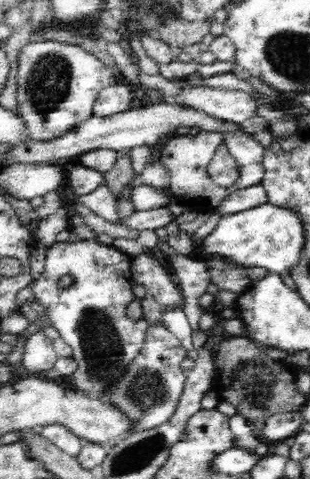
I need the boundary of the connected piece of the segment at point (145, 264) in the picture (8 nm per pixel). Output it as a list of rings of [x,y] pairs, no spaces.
[[[142,252],[131,259],[132,276],[135,283],[143,285],[146,295],[152,295],[162,309],[169,307],[184,309],[185,299],[176,280],[170,277],[168,270],[152,253]]]

